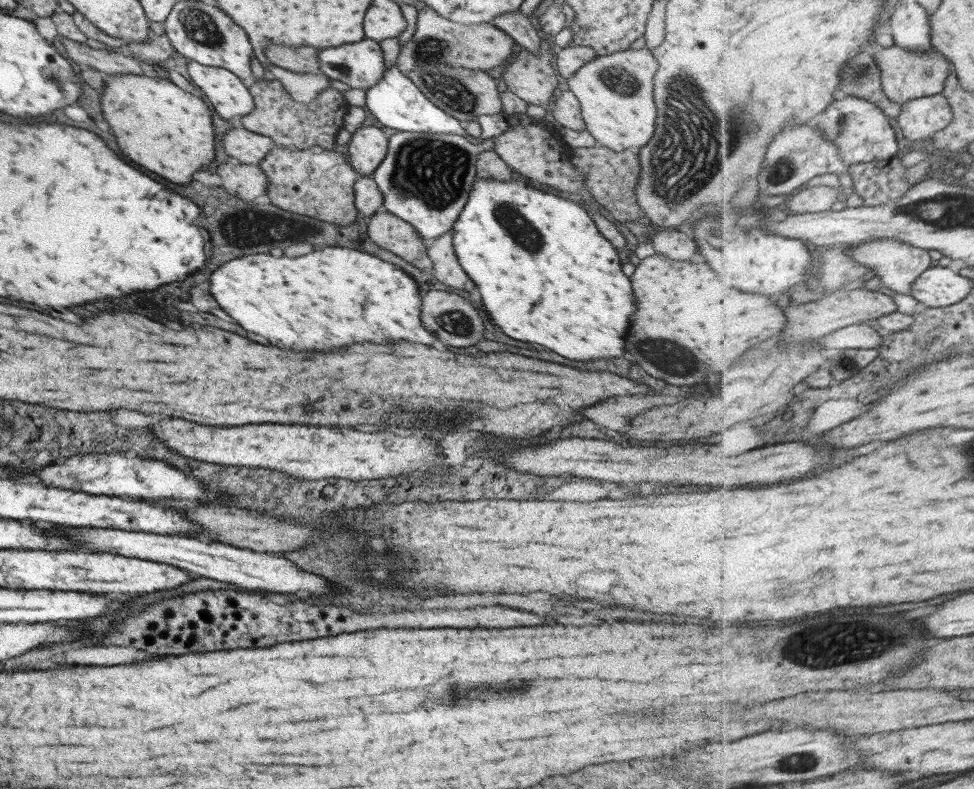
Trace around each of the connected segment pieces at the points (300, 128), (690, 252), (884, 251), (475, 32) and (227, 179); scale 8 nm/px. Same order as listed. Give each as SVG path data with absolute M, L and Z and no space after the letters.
M260 78L250 88L254 100L254 110L241 118L242 126L250 132L269 136L276 145L306 149L320 146L333 150L337 145L339 130L343 128L344 115L350 105L342 92L328 88L308 104L298 103L292 99L284 85L276 79Z
M677 228L657 229L651 243L655 252L662 252L674 260L690 260L696 254L696 242Z
M883 238L862 243L854 251L854 255L856 261L878 273L886 287L906 294L912 294L915 282L932 268L932 256L929 250L900 239Z
M421 8L417 16L418 28L410 40L401 48L396 64L403 73L422 67L423 63L442 61L448 65L459 65L470 70L486 71L510 60L516 52L515 40L492 23L458 24L430 8Z
M226 161L218 167L217 173L222 178L224 190L242 201L252 203L267 192L269 178L258 165Z

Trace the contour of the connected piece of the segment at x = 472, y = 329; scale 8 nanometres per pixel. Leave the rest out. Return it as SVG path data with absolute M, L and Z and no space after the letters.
M429 290L426 296L422 296L422 324L426 324L426 330L430 328L430 332L438 334L438 340L444 344L450 340L450 344L458 348L478 344L484 338L484 322L478 310L466 298L452 292Z

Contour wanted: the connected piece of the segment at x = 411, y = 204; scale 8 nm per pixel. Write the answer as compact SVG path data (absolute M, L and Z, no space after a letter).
M394 133L387 155L371 175L383 194L383 209L412 224L424 241L436 240L452 230L464 210L477 179L479 154L493 149L493 138L480 143L460 134Z

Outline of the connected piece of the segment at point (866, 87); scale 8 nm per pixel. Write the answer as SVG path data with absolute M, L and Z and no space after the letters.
M862 51L846 68L841 83L842 91L850 96L862 96L872 100L887 113L887 116L900 117L903 104L892 100L883 85L883 70L876 55Z

